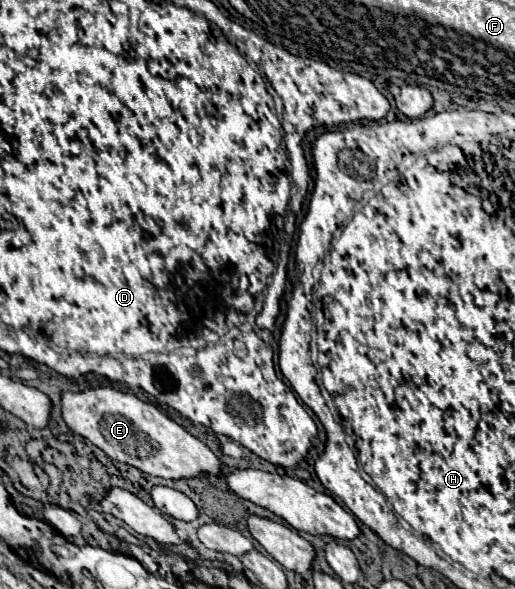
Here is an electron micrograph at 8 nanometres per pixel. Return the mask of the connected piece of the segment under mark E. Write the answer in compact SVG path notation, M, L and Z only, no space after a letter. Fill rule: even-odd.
M92 388L86 392L62 394L62 418L68 428L94 446L98 446L112 460L124 462L142 470L144 474L164 480L196 478L200 474L226 474L220 458L198 438L188 434L182 426L172 422L154 404L138 400L134 394L124 394L114 388Z

